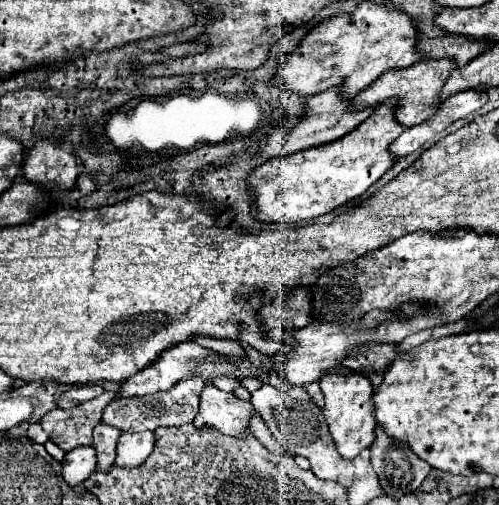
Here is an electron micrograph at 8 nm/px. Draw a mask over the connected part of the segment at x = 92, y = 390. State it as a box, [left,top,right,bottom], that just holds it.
[56,384,104,408]

